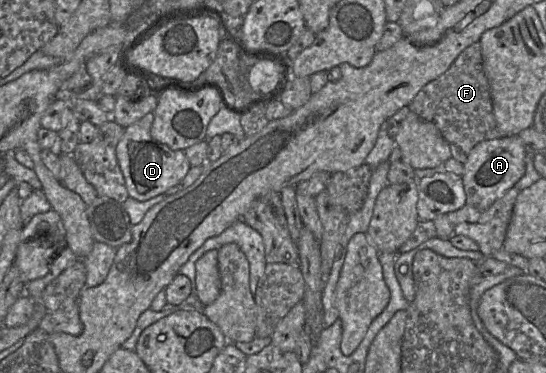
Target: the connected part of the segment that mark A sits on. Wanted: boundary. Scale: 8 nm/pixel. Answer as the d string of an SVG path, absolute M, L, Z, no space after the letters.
M518 135L504 136L478 143L468 153L461 176L466 202L460 209L436 217L433 222L437 238L450 240L454 236L454 230L458 224L478 218L512 188L525 173L527 155L527 149Z

